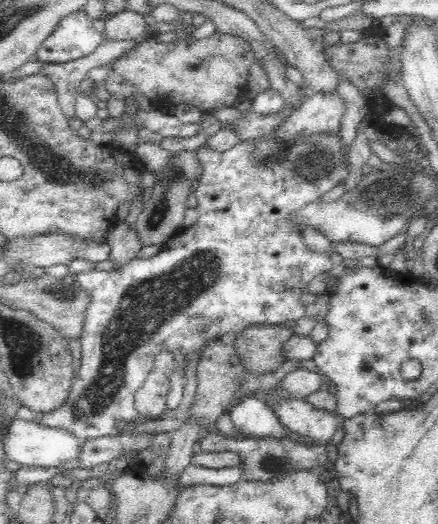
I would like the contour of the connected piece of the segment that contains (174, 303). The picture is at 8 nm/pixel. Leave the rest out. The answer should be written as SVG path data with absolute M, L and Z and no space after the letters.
M340 129L340 130L339 130L339 131L336 131L336 132L315 132L315 134L309 134L309 136L297 136L297 138L295 138L295 140L291 140L291 142L289 142L289 144L287 144L287 154L285 154L285 156L283 156L283 158L279 158L279 160L271 160L271 162L269 162L269 164L267 164L267 163L266 163L266 162L263 162L263 161L262 161L262 160L258 160L258 158L256 158L256 156L254 156L254 148L255 148L255 147L256 147L256 142L257 142L257 141L258 141L258 138L251 138L251 139L250 139L250 140L239 140L239 142L237 142L237 144L235 144L235 146L231 146L231 148L227 148L227 149L225 149L225 150L215 150L215 149L214 149L214 148L211 148L211 147L210 147L210 144L208 144L208 142L203 142L203 143L202 143L202 144L201 144L201 145L200 145L200 146L199 146L199 147L197 147L197 148L196 148L196 151L197 151L197 159L199 159L199 163L201 163L201 176L200 176L200 182L199 182L199 184L198 184L198 185L197 185L197 186L196 186L196 188L194 188L194 189L193 189L193 191L194 191L194 193L195 193L195 196L196 196L196 198L197 198L197 206L196 206L196 208L197 208L197 221L196 221L196 222L195 222L195 223L194 223L194 224L192 224L192 225L190 225L190 226L187 226L187 227L184 227L184 226L182 226L182 227L181 227L181 228L179 228L179 230L177 230L177 232L175 232L175 234L173 234L173 236L172 236L172 237L171 237L171 238L170 238L170 239L169 239L169 240L168 240L168 241L167 241L167 242L166 242L166 243L165 243L165 244L164 244L164 245L163 245L163 246L162 246L162 247L161 247L161 250L160 250L160 251L159 251L159 252L157 252L157 254L155 254L155 255L154 255L154 256L151 256L151 258L135 258L135 259L134 259L134 260L131 260L131 262L128 262L128 263L127 263L127 264L126 264L126 265L125 265L125 266L122 266L122 267L121 267L121 268L120 268L120 269L119 269L119 270L118 270L118 271L113 271L113 270L112 270L112 271L110 271L110 272L105 272L105 271L101 271L101 270L96 270L96 269L95 269L95 268L91 268L91 269L89 269L89 270L86 270L86 271L83 271L83 270L82 270L82 272L78 272L78 273L72 273L72 274L70 274L70 278L71 278L71 280L73 280L73 281L75 281L75 283L77 283L77 285L79 285L79 287L81 287L81 289L83 289L83 291L87 291L87 297L89 297L89 300L87 300L87 304L85 304L85 312L83 312L83 326L81 326L81 332L80 332L80 334L79 334L79 340L80 340L80 343L81 343L81 350L82 350L82 358L81 358L81 365L80 365L80 369L79 369L79 373L77 373L77 375L75 375L75 376L74 376L74 377L73 377L73 378L72 378L72 385L71 385L71 388L70 388L70 395L69 395L69 396L68 396L68 397L67 397L67 400L66 400L66 403L63 403L63 404L62 404L62 405L61 405L61 406L59 406L59 408L58 408L58 409L55 409L55 410L54 410L54 411L51 411L51 412L48 412L48 413L43 413L43 417L42 417L42 418L40 418L40 421L39 421L39 423L40 423L40 424L41 424L41 425L45 425L45 426L52 426L52 427L53 427L53 428L66 428L66 429L67 429L67 430L68 430L68 431L69 431L69 432L71 432L71 435L74 435L74 436L75 436L75 437L77 437L77 439L79 439L79 440L83 440L83 441L84 441L84 440L87 440L87 439L95 439L95 438L102 438L102 437L107 437L107 436L110 436L110 435L114 435L114 434L115 434L115 430L116 430L116 426L115 426L115 424L117 424L117 423L118 423L118 422L121 422L121 421L123 421L123 422L124 422L124 423L126 423L126 424L127 424L127 423L130 423L130 422L132 422L132 421L140 421L140 419L139 419L139 418L138 418L138 417L137 417L137 416L136 416L136 413L135 413L135 408L134 408L134 396L135 396L135 393L136 393L136 392L137 392L137 391L138 391L138 390L139 390L139 388L141 388L141 386L143 386L143 383L144 383L144 382L145 382L145 379L146 379L146 378L147 378L147 375L148 375L148 374L149 374L149 372L151 372L151 369L152 369L152 368L153 368L153 367L154 367L154 362L155 362L155 359L154 359L154 358L155 358L155 357L156 357L156 356L157 356L157 355L158 355L158 354L159 354L159 353L162 353L162 352L163 352L163 351L169 351L169 352L171 352L171 353L173 353L173 352L175 352L175 351L179 351L179 352L180 352L180 353L182 353L182 354L184 354L184 358L185 358L185 360L187 360L187 365L188 365L188 364L190 364L190 363L191 363L191 362L192 362L192 360L193 360L193 359L186 359L186 358L187 358L187 356L188 356L188 355L195 355L195 356L197 356L197 358L196 358L196 359L197 359L197 361L196 361L196 365L195 365L195 366L197 366L197 362L199 362L199 360L200 360L200 358L201 358L201 356L202 356L202 352L203 352L203 351L204 351L204 348L205 348L205 347L206 347L206 345L207 345L207 344L209 344L209 343L210 343L210 342L211 342L211 341L214 341L214 340L215 340L215 339L219 339L219 338L220 338L220 337L221 337L221 336L223 336L223 335L224 335L224 334L227 334L227 333L228 333L228 332L233 332L233 333L234 333L234 334L235 334L235 335L236 335L236 334L237 334L237 333L238 333L238 332L239 332L239 331L242 331L242 330L243 330L243 329L244 329L244 328L247 328L247 327L250 327L250 326L253 326L253 325L273 325L273 324L283 324L283 323L284 323L284 322L285 322L285 321L286 321L286 320L295 320L295 321L298 321L298 320L299 320L299 319L300 319L300 318L303 318L303 316L304 316L304 315L305 315L305 314L306 314L306 313L307 313L307 312L308 312L308 311L307 311L307 306L306 306L306 305L305 305L305 304L304 304L304 303L303 303L303 302L302 302L302 301L301 301L301 298L302 298L302 295L303 295L303 294L305 294L305 293L306 293L306 292L307 292L307 290L308 290L308 289L307 289L307 286L308 286L308 285L309 285L309 283L310 283L310 282L311 282L311 281L312 281L312 280L313 280L313 278L315 278L315 277L316 277L316 276L319 276L319 274L330 274L330 273L331 273L331 271L332 271L332 270L333 270L333 268L334 268L334 266L333 266L333 265L334 265L334 264L333 264L333 263L332 263L332 262L331 262L331 258L330 258L330 254L327 254L327 253L328 253L328 252L323 252L323 253L322 253L322 252L318 252L318 251L314 251L314 250L312 250L312 249L311 249L311 248L309 248L309 247L308 247L308 246L307 246L307 245L306 245L306 243L305 243L305 241L304 241L304 238L303 238L303 237L302 237L302 236L301 236L301 228L298 228L298 226L296 226L296 220L292 220L292 216L293 216L293 215L294 215L294 214L295 214L295 213L296 213L296 212L297 212L297 211L298 211L298 210L301 210L301 209L302 209L302 208L303 208L303 207L305 207L305 206L306 206L306 204L309 204L309 203L312 203L312 202L315 202L315 201L317 201L317 200L318 200L318 199L319 199L319 197L320 197L320 196L323 196L323 194L325 194L325 192L329 192L329 191L331 191L331 190L333 190L333 189L334 189L334 188L336 188L336 187L337 187L337 186L339 186L339 185L340 185L340 184L343 184L343 182L344 182L344 183L346 183L346 180L347 180L347 178L348 178L348 176L349 176L349 174L351 174L351 164L350 164L350 159L349 159L349 154L348 154L348 150L346 150L346 148L347 148L347 146L346 146L346 144L345 144L345 143L343 143L343 142L342 142L342 141L341 141L341 139L342 139L342 136L341 136L341 129Z

